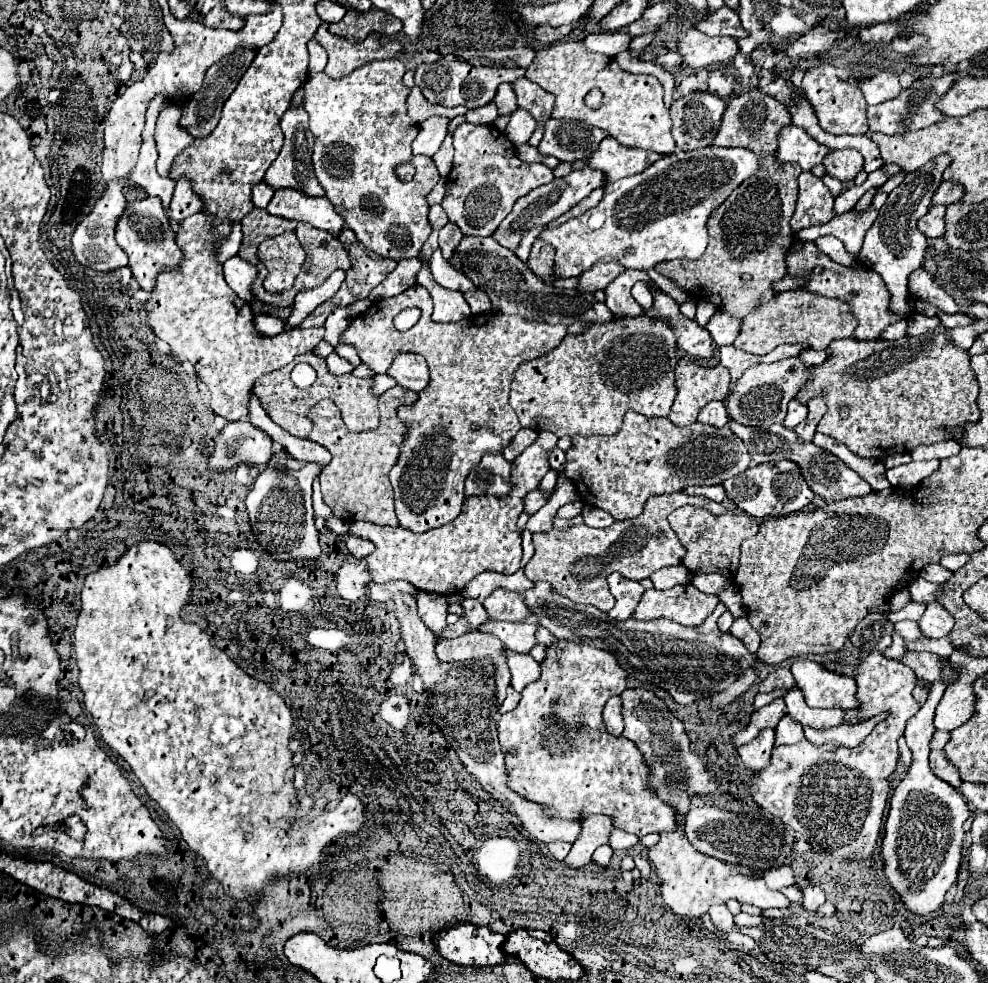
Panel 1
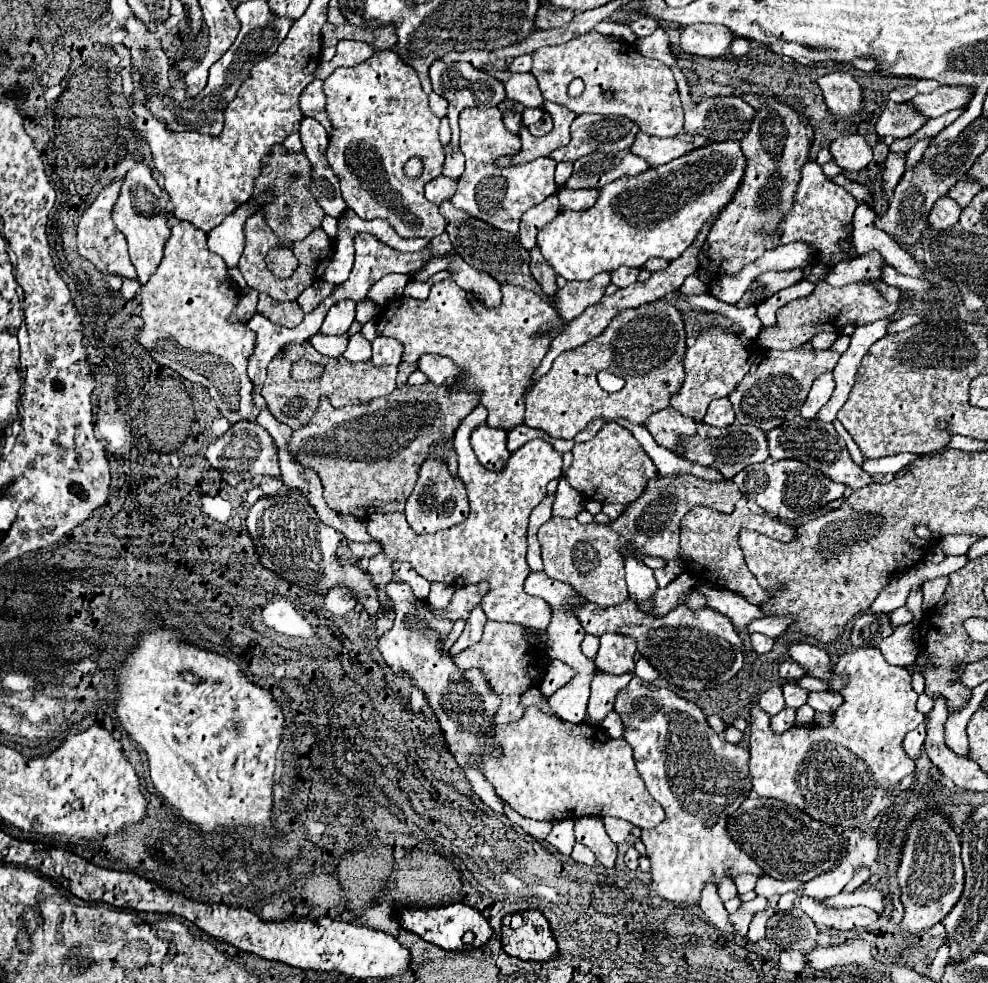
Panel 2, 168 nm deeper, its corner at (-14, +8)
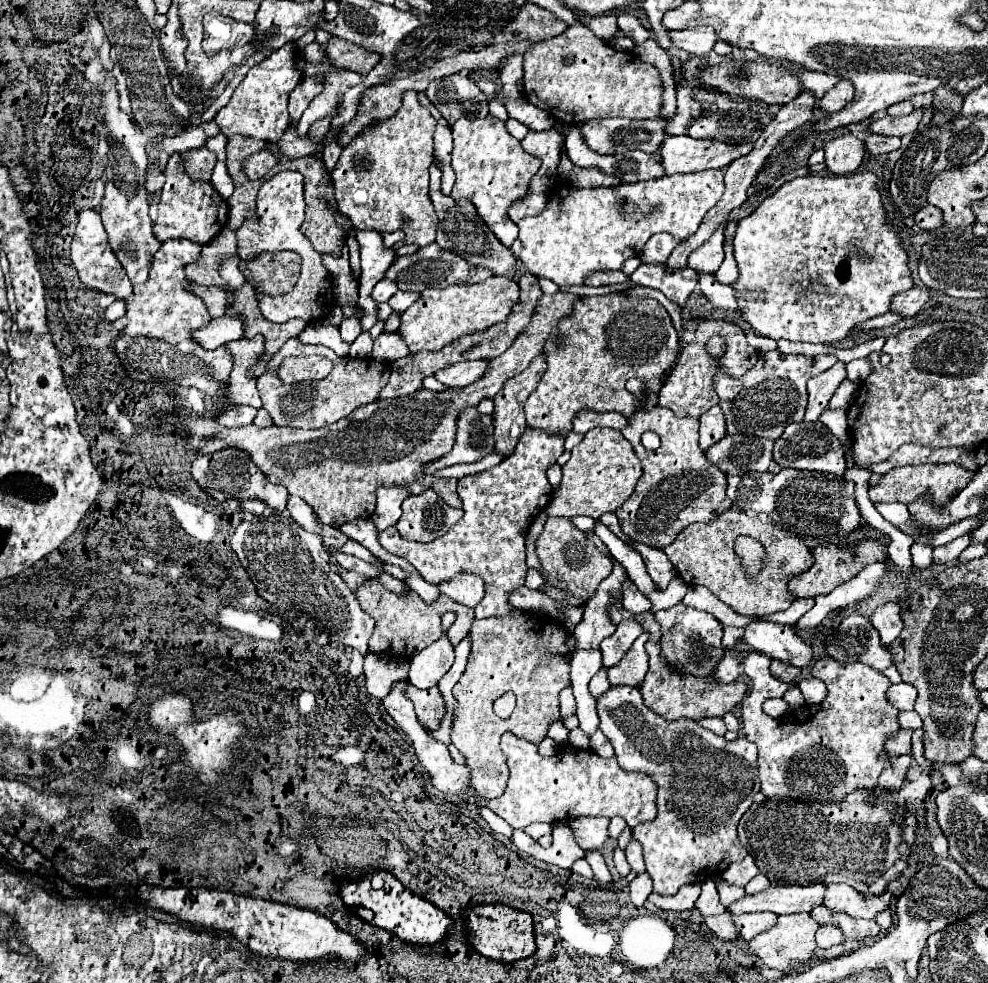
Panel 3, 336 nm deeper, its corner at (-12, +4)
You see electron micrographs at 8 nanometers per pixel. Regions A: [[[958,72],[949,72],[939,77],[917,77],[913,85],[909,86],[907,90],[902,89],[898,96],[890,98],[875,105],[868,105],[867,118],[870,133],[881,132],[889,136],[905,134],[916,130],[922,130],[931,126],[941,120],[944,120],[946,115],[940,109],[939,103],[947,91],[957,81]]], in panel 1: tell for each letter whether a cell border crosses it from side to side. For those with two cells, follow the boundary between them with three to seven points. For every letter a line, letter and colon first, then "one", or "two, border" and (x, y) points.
A: one

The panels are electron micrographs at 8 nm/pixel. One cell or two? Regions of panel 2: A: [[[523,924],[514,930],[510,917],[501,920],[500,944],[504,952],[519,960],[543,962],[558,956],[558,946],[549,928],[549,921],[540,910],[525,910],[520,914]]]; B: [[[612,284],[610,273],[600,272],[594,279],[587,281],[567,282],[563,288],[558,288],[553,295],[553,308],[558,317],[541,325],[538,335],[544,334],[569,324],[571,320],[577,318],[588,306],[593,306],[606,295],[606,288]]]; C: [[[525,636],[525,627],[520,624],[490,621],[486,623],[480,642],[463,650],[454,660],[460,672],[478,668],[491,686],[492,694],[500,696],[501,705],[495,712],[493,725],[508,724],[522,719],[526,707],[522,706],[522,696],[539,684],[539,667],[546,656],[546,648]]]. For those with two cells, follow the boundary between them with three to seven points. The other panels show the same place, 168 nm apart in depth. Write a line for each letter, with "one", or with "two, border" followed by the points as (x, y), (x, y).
A: one
B: one
C: one

